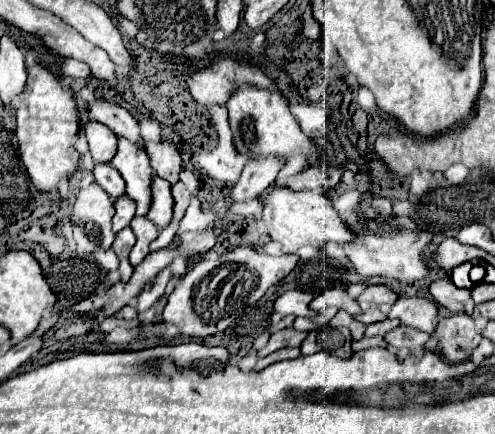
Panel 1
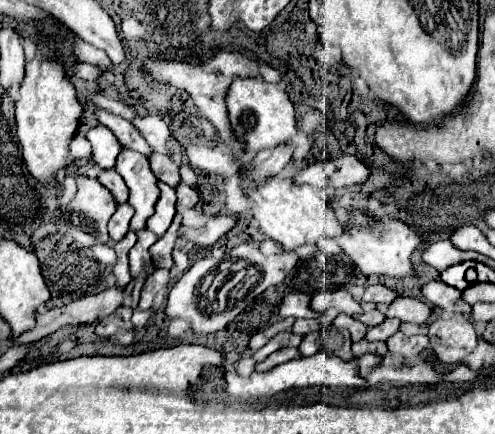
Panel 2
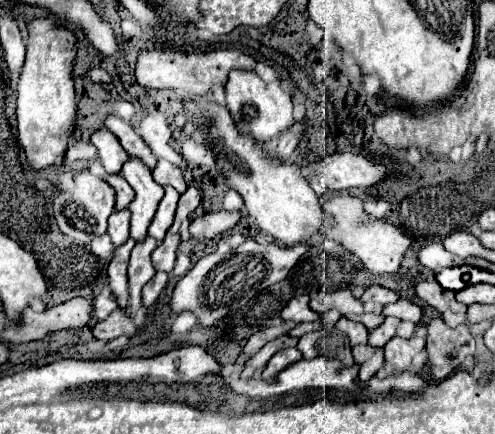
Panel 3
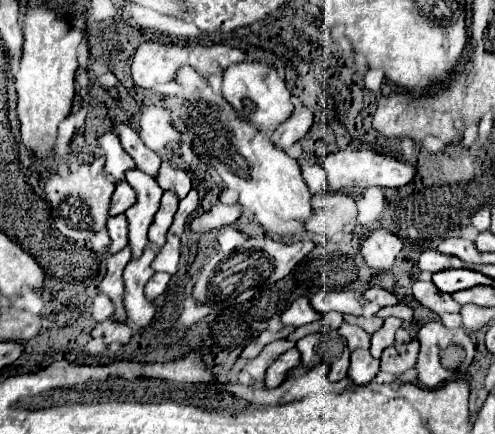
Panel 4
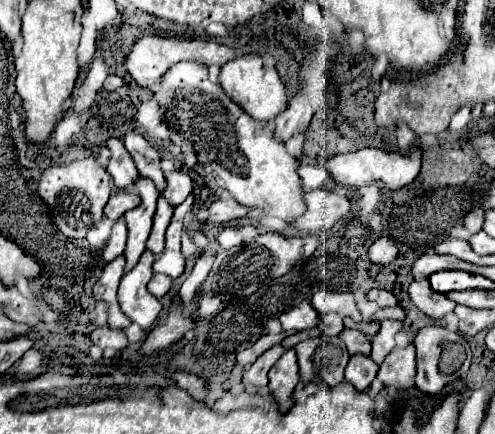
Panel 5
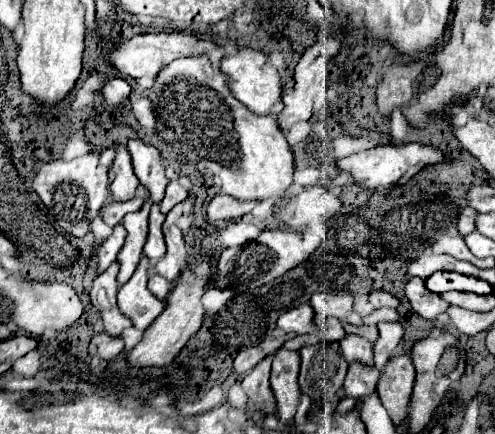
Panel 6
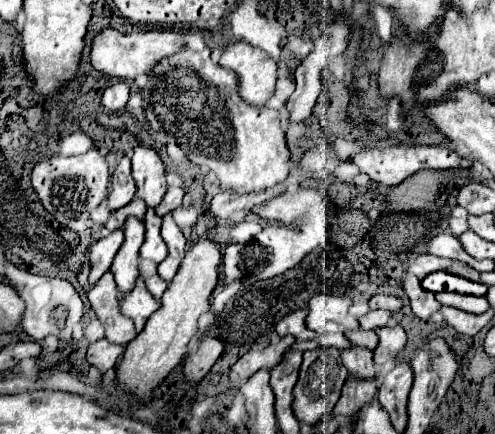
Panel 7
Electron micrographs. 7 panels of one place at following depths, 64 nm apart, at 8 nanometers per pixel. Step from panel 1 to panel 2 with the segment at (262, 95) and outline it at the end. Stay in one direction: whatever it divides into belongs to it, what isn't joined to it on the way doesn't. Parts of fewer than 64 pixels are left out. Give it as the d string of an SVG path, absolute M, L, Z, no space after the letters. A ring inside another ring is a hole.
M234 78L226 94L228 114L238 140L246 142L246 152L260 152L264 148L290 142L296 134L294 106L288 94L278 84L268 84L262 78Z

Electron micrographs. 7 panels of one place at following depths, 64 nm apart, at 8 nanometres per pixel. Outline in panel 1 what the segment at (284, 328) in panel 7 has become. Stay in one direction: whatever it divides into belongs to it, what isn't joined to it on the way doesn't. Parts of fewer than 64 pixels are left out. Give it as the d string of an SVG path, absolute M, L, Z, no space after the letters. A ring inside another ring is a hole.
M288 290L274 302L274 310L278 314L282 314L282 316L288 316L288 314L294 314L294 316L316 316L316 312L310 310L312 298L314 296L310 292Z

